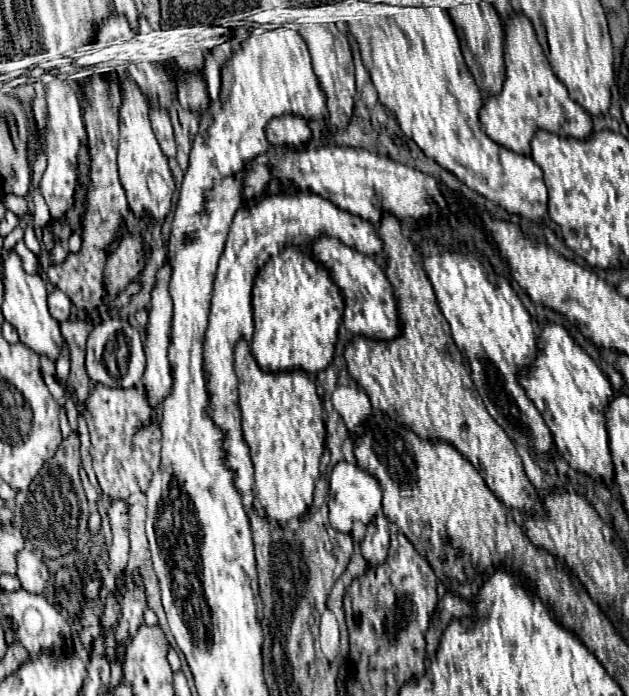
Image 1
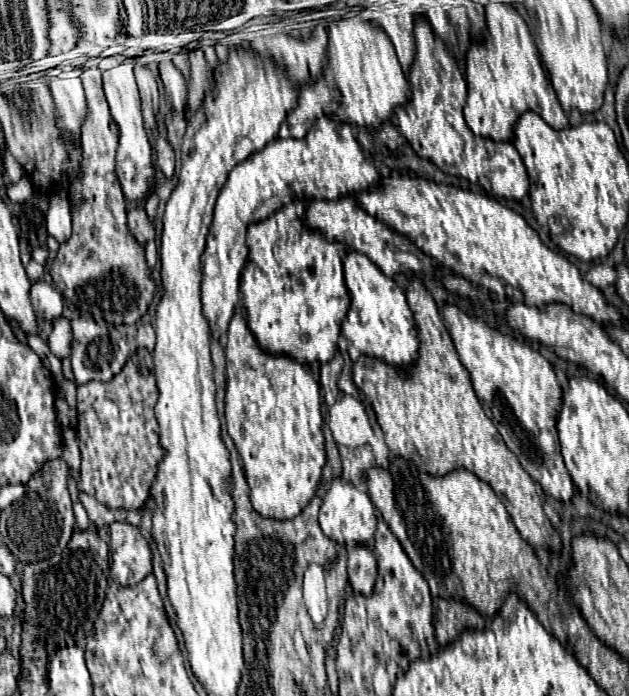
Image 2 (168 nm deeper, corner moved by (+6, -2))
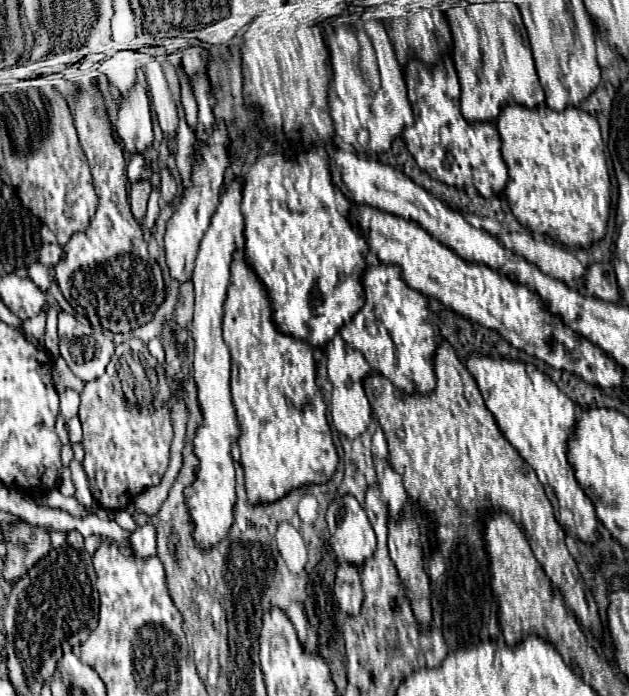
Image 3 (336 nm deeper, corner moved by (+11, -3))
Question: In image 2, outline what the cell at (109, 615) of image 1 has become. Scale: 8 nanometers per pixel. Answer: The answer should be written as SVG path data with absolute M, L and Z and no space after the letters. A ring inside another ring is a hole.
M128 522L110 524L110 578L122 586L138 584L152 572L152 550L138 526Z

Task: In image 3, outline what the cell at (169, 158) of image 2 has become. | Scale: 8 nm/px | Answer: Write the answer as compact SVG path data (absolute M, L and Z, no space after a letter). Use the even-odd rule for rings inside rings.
M165 167L165 169L161 171L161 197L163 197L167 203L171 203L175 195L177 195L177 183L175 183L175 179L171 177L169 169Z

